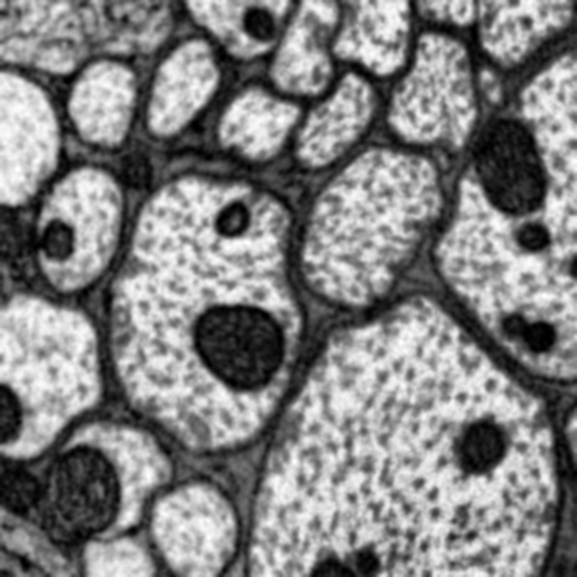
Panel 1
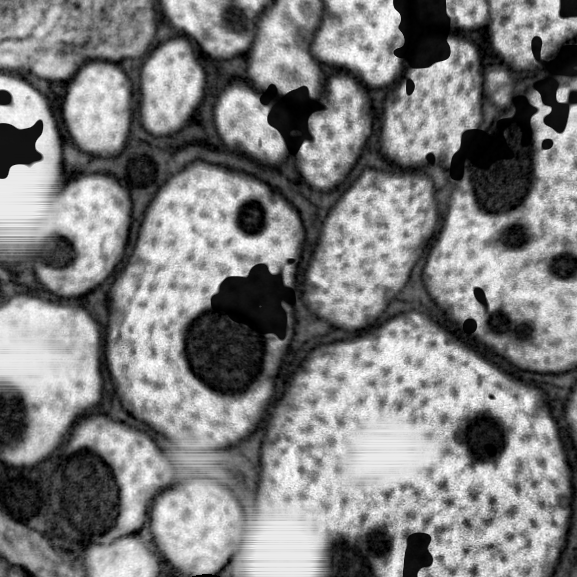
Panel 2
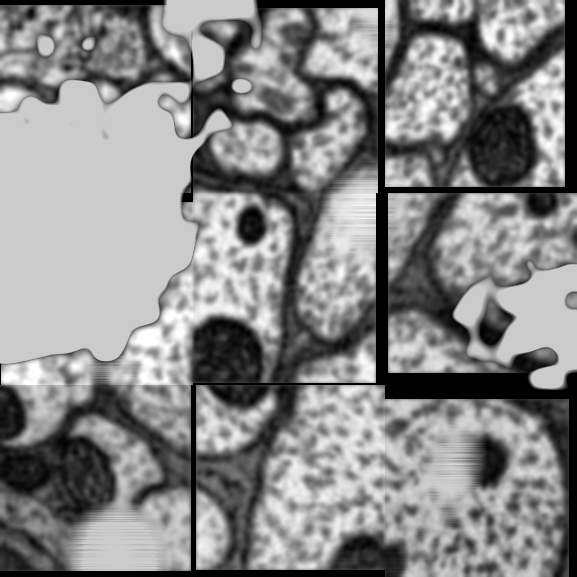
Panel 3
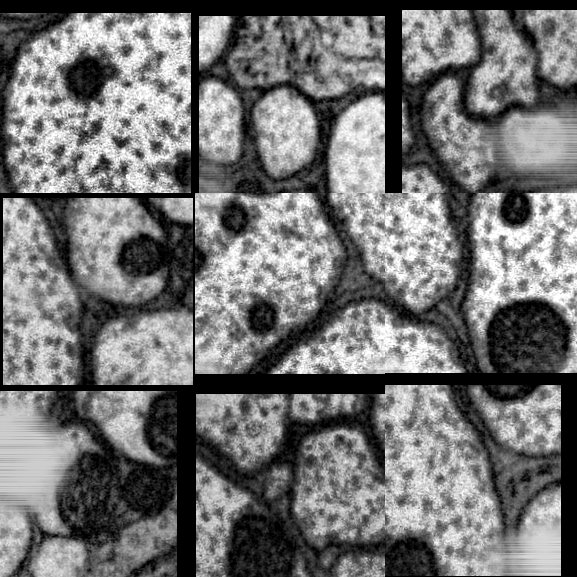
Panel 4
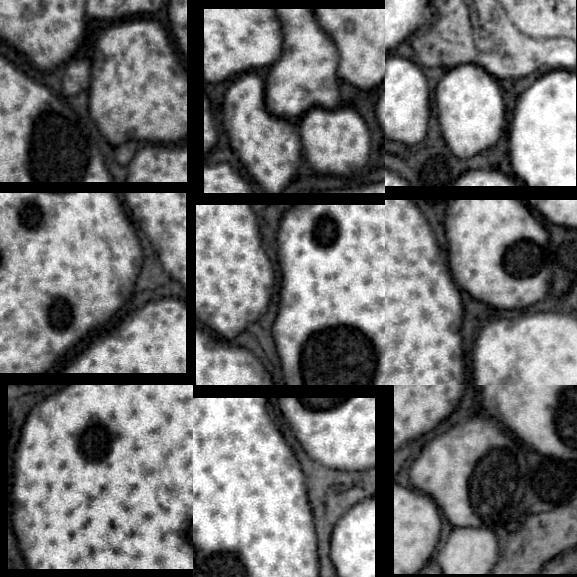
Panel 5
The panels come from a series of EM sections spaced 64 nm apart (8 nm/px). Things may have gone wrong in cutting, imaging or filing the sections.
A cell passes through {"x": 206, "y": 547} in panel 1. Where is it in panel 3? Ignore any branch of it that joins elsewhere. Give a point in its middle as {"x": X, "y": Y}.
{"x": 181, "y": 531}

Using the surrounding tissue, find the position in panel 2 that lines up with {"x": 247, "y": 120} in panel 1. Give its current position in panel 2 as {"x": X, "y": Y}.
{"x": 241, "y": 117}

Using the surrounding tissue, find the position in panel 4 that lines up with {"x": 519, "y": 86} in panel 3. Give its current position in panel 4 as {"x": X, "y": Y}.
{"x": 242, "y": 493}

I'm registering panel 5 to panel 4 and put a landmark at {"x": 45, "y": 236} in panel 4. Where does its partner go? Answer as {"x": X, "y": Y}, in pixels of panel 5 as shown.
{"x": 426, "y": 239}

